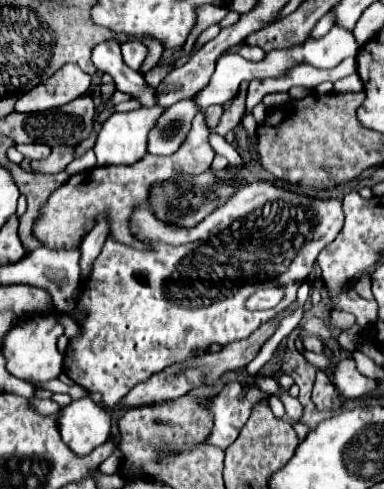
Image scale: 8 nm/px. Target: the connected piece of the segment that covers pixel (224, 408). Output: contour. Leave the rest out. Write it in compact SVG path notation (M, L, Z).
M230 382L220 394L214 396L210 404L210 410L214 414L214 428L208 434L206 444L226 450L238 438L242 426L250 416L252 406L260 398L268 396L260 388L250 388L244 400L240 400L240 394L242 394L242 386L238 382Z

